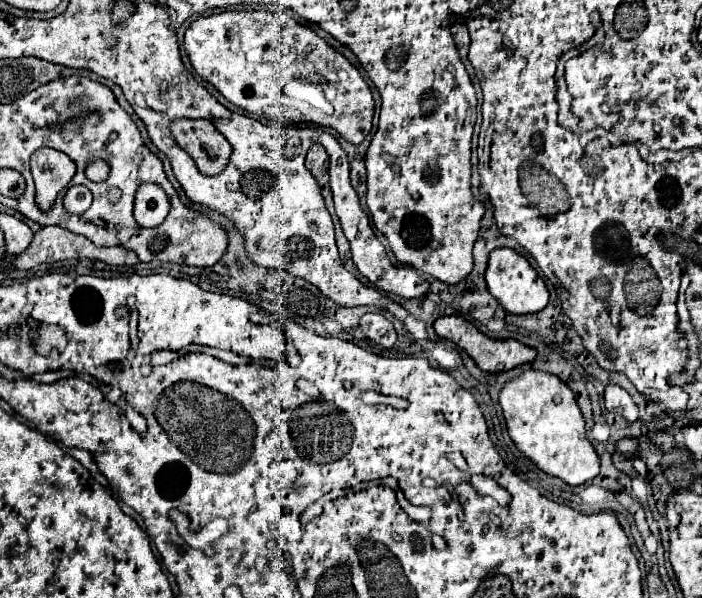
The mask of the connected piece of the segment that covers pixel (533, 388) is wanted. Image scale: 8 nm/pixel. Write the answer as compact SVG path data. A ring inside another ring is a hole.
M529 369L503 385L499 405L515 447L541 471L559 477L569 485L583 485L599 475L599 457L585 437L585 421L575 395L559 377Z

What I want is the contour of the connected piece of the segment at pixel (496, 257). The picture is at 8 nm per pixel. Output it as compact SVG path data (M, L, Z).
M493 249L489 253L489 263L487 263L487 271L485 271L485 281L487 281L487 289L489 293L499 301L499 305L507 311L507 313L515 313L515 315L527 315L527 313L537 313L541 311L547 301L549 301L549 291L543 283L543 279L537 275L537 271L529 265L529 261L519 255L513 249Z

